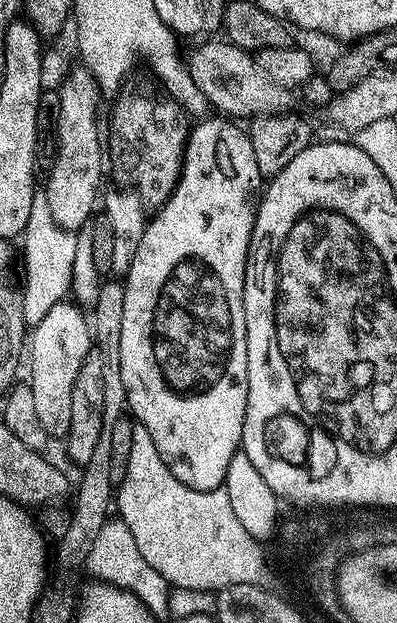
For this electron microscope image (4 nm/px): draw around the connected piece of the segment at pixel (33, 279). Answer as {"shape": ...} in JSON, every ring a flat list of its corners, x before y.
{"shape":[[36,192,30,208,30,217,22,235,24,242,24,286,21,302,25,325,35,325,49,306,63,301,71,291,72,268,76,254,77,235,55,224,50,206,42,192]]}

